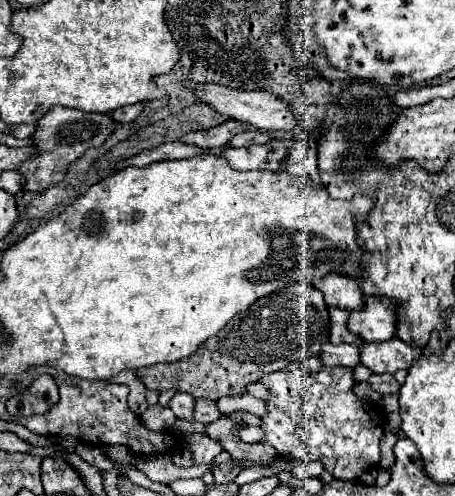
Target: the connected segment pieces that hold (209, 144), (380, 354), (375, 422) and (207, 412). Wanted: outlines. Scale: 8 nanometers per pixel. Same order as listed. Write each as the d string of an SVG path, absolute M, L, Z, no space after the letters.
M228 120L228 122L220 124L220 126L210 128L210 130L186 134L182 138L182 142L194 142L196 146L202 146L202 148L226 148L228 140L234 134L244 132L244 130L248 130L248 124L238 124L238 120Z
M396 336L380 344L364 344L364 348L360 350L362 364L374 370L376 374L394 374L400 368L410 368L412 360L420 354L422 352L418 348L404 344L404 340L396 340Z
M294 362L280 372L264 374L262 384L266 384L274 392L272 400L266 402L268 412L262 418L262 430L266 430L266 436L262 442L274 446L280 456L300 458L300 460L320 460L320 462L324 462L324 468L340 480L354 480L362 472L378 466L380 440L384 436L382 410L368 402L362 402L354 394L354 390L352 390L356 386L354 370L324 366L320 372L312 372L302 362Z
M196 400L194 416L196 416L198 422L210 424L210 422L218 420L222 414L220 414L220 410L216 408L216 402L214 402L214 400Z

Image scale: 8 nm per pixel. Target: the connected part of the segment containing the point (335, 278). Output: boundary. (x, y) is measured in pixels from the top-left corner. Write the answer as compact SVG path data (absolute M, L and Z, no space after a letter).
M328 274L324 282L316 286L322 294L328 306L332 308L344 308L344 310L360 310L364 308L364 294L360 292L358 282L338 276L338 274Z

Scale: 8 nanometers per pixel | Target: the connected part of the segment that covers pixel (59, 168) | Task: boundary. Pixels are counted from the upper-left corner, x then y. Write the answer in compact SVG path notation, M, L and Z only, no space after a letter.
M52 108L40 122L36 132L36 146L40 148L40 156L34 160L26 160L20 168L24 178L24 192L42 192L48 186L60 182L66 174L70 164L84 156L88 148L100 148L114 132L114 120L108 114L84 114L82 110Z

